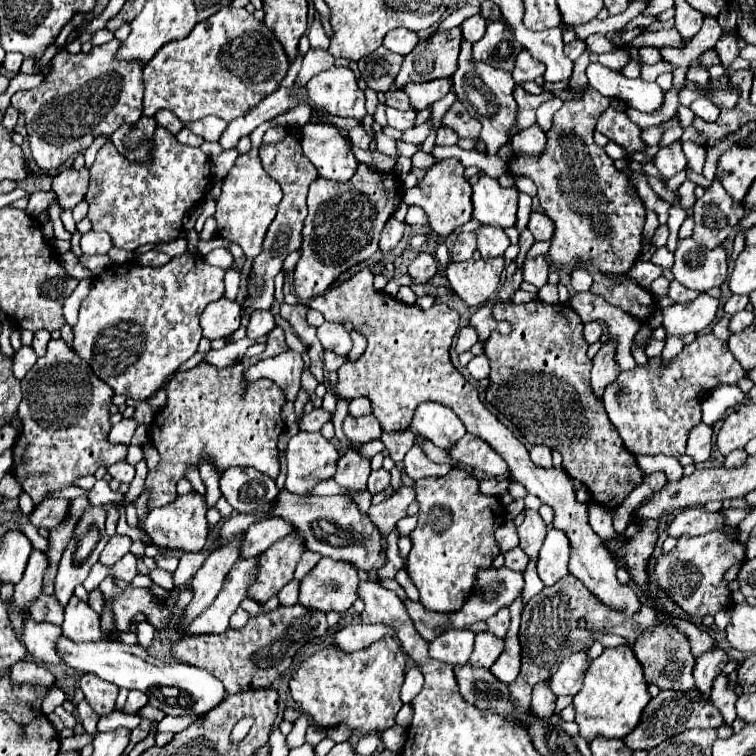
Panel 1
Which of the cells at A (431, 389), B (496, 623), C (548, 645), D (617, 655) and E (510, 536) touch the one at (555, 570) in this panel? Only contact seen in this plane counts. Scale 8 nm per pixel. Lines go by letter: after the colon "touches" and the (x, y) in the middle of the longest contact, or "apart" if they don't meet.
A: touches (569, 545)
B: apart
C: touches (557, 581)
D: apart
E: apart

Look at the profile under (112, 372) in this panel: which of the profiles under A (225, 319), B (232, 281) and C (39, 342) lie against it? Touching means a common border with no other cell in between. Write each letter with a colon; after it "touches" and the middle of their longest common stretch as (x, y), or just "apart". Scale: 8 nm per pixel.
A: touches (202, 312)
B: touches (223, 283)
C: apart

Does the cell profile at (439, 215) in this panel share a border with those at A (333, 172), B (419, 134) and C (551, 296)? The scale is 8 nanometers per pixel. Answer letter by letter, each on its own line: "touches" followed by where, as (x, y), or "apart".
A: apart
B: apart
C: apart

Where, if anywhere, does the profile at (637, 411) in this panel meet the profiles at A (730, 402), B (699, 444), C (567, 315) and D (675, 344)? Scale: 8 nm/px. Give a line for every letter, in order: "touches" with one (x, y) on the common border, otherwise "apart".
A: touches (708, 394)
B: touches (688, 434)
C: touches (614, 426)
D: touches (671, 358)

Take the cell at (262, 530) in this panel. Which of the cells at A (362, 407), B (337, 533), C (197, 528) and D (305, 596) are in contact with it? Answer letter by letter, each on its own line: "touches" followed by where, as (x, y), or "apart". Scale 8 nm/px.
A: apart
B: touches (287, 520)
C: apart
D: apart

